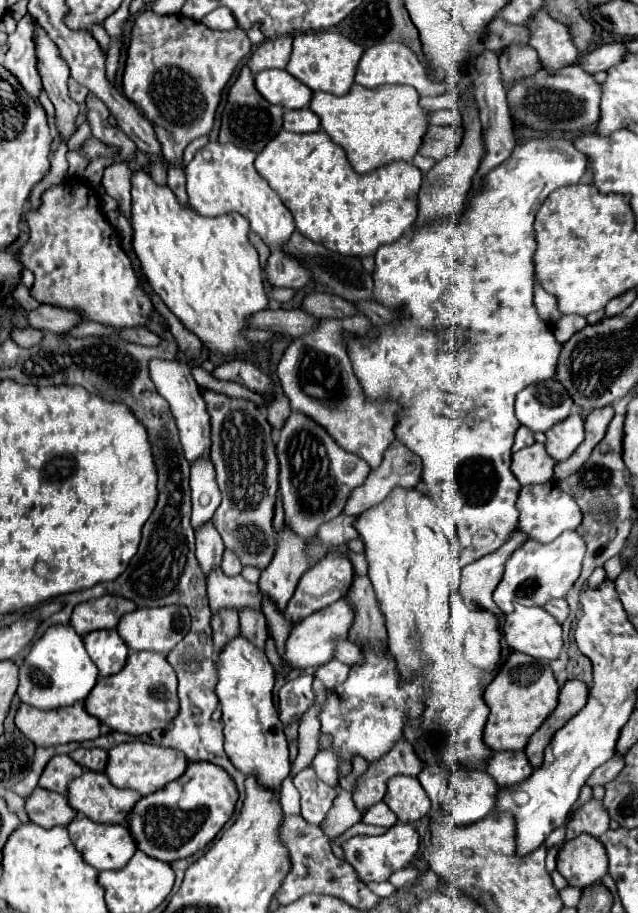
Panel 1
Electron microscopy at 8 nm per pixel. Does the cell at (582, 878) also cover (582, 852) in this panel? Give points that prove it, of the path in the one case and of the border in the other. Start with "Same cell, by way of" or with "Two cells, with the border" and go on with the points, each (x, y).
Same cell, by way of (582, 866)

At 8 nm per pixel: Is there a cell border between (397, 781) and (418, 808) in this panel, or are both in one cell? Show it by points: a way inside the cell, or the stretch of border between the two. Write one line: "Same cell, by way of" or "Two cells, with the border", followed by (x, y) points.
Same cell, by way of (419, 793)

